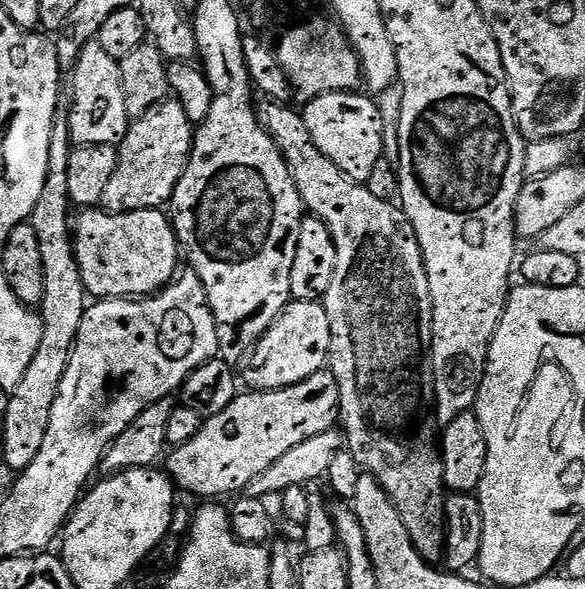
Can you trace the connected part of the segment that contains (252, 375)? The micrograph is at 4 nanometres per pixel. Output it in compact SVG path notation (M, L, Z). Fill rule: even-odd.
M296 300L283 309L282 314L271 323L271 329L255 345L242 369L241 380L248 389L256 392L288 388L324 371L330 355L329 314L322 303Z

